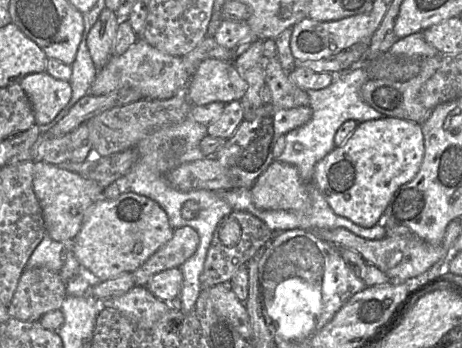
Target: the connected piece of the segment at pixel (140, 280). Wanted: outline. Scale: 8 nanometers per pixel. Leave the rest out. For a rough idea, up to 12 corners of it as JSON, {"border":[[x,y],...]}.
{"border":[[192,227],[173,237],[132,272],[145,286],[155,274],[179,268],[196,252]]}

